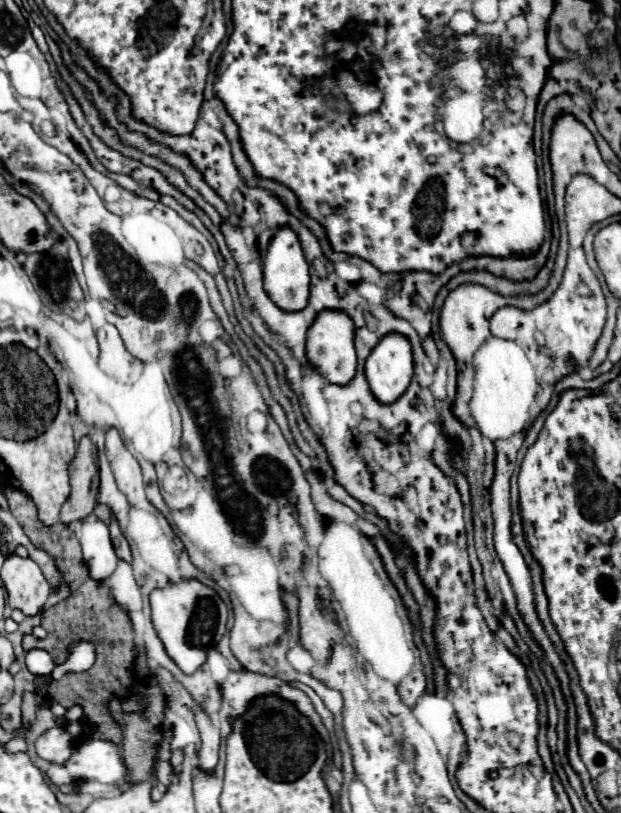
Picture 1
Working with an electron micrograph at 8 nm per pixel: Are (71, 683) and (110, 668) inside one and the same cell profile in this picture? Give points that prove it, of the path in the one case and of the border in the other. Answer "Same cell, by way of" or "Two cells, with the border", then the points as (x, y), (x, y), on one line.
Same cell, by way of (93, 685)

